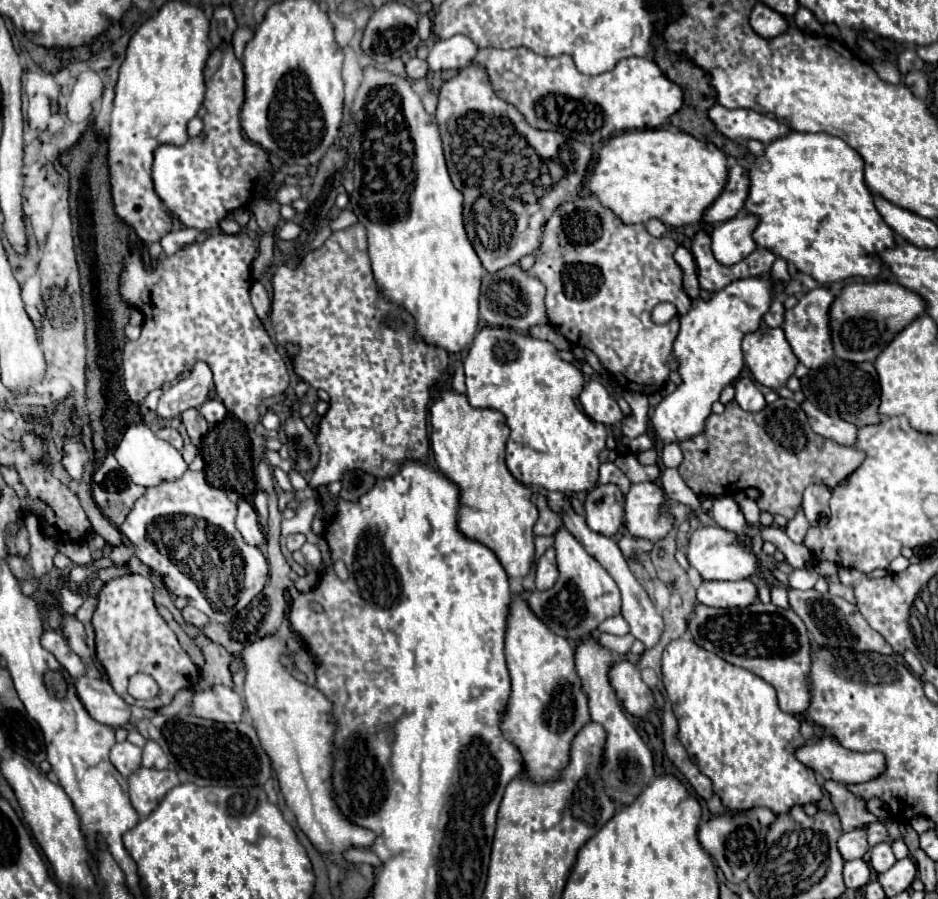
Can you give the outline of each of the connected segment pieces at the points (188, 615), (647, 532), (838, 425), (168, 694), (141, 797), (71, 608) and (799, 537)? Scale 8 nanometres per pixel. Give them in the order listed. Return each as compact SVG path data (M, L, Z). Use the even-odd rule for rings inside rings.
M184 606L182 616L184 616L184 620L186 620L186 622L194 624L196 628L202 628L202 626L208 622L208 616L206 616L204 612L200 612L200 610L196 610L196 608L192 608L192 606Z
M656 482L630 484L624 496L626 530L634 538L646 538L650 542L664 538L672 528L672 518L662 504L664 492Z
M808 400L802 402L802 410L806 412L808 422L816 434L830 438L842 446L852 446L856 442L856 430L858 430L856 426L844 422L842 418L832 418L828 414L824 414L816 406L812 406Z
M128 574L106 582L98 592L98 608L92 626L96 630L96 654L110 676L112 688L128 704L158 710L172 700L174 692L190 688L198 680L200 672L154 606L152 588L152 582L140 574ZM138 672L152 676L160 686L160 694L154 700L134 700L128 694L128 680Z
M138 768L128 776L128 794L134 810L144 818L164 798L164 794L180 784L174 770L150 770L150 768Z
M68 586L60 588L60 598L62 598L62 608L68 614L74 614L82 606L82 602L84 602L84 598L78 592L74 592L72 588L68 588Z
M800 506L800 508L798 508L798 512L796 512L796 516L794 516L792 520L788 520L786 534L788 534L788 538L790 538L790 540L794 540L794 542L798 542L798 544L800 544L800 542L804 540L806 530L808 530L808 520L804 518L802 506Z

